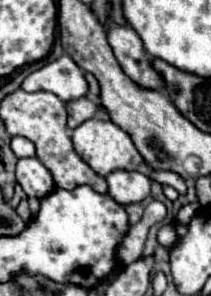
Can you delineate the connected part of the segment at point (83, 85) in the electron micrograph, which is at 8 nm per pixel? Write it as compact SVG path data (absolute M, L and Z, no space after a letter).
M63 54L55 62L45 64L43 68L31 72L23 82L25 92L53 92L59 100L71 102L83 98L89 92L83 70L73 62L71 56Z

